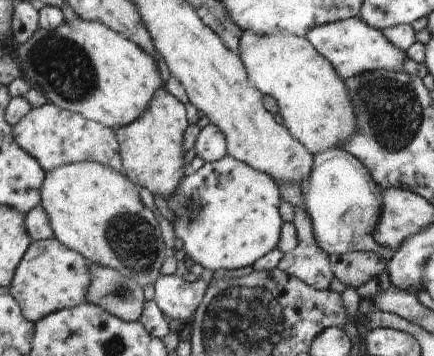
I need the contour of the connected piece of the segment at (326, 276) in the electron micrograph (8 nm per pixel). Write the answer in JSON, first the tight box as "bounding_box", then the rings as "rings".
{"bounding_box":[278,208,335,289],"rings":[[[305,208],[294,209],[294,213],[292,223],[298,234],[299,244],[281,257],[278,267],[313,288],[328,289],[335,277],[330,256],[317,244],[312,222]]]}

